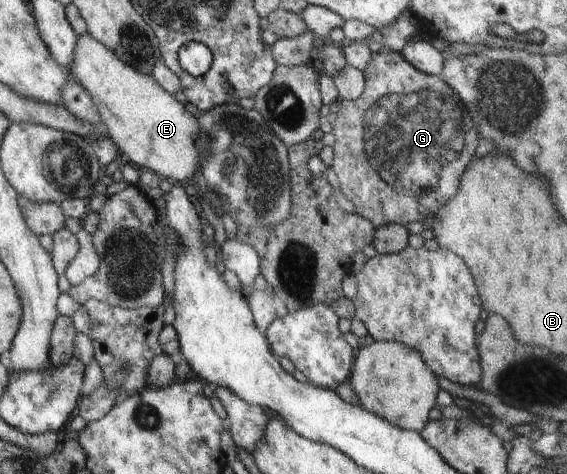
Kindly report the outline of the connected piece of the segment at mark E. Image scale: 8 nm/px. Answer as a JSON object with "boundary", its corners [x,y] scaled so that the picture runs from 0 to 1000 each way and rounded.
{"boundary":[[[155,68],[138,76],[134,84],[123,152],[166,211],[176,253],[189,274],[187,283],[212,316],[215,340],[228,342],[245,359],[261,357],[310,384],[342,376],[346,354],[353,354],[353,312],[346,312],[353,262],[333,222],[314,215],[310,205],[293,194],[266,158],[243,152],[240,143],[212,127],[194,101],[187,101]]]}

